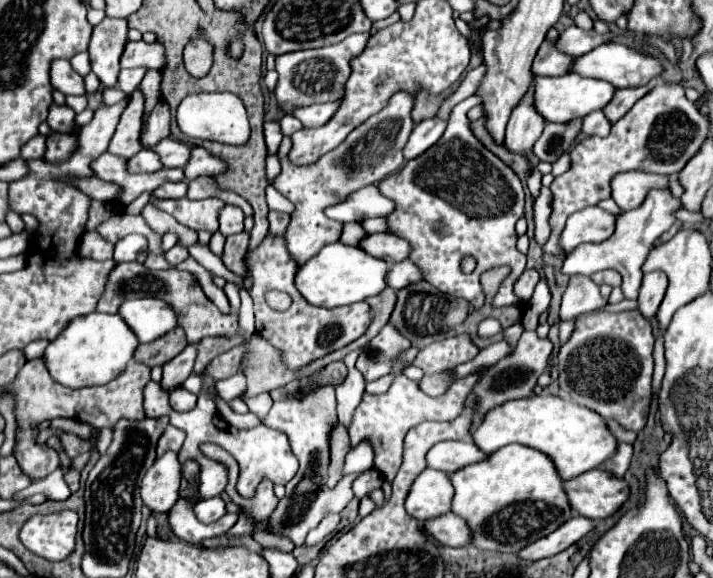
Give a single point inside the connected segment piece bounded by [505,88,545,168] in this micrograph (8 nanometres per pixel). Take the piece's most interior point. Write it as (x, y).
(525, 127)

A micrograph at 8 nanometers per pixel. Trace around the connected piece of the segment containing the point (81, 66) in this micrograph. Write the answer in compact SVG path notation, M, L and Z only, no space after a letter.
M83 52L83 54L77 54L70 60L73 70L75 70L82 77L85 77L89 72L91 72L91 65L89 61L89 54Z

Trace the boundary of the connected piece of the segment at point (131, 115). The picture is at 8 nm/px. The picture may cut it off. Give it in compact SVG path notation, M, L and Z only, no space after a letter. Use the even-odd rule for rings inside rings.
M135 90L117 124L117 130L111 138L107 152L123 158L131 158L133 154L137 154L137 150L141 150L141 142L139 142L141 116L143 116L143 96L139 94L139 90Z

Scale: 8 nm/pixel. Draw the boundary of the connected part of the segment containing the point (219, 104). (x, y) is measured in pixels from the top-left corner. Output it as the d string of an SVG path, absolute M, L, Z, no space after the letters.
M223 92L223 94L195 94L195 96L183 98L183 102L177 108L177 124L179 124L181 132L189 138L215 140L215 142L231 144L231 146L247 144L247 140L251 136L251 128L249 128L249 120L247 120L243 102L237 96L227 94L227 92Z

